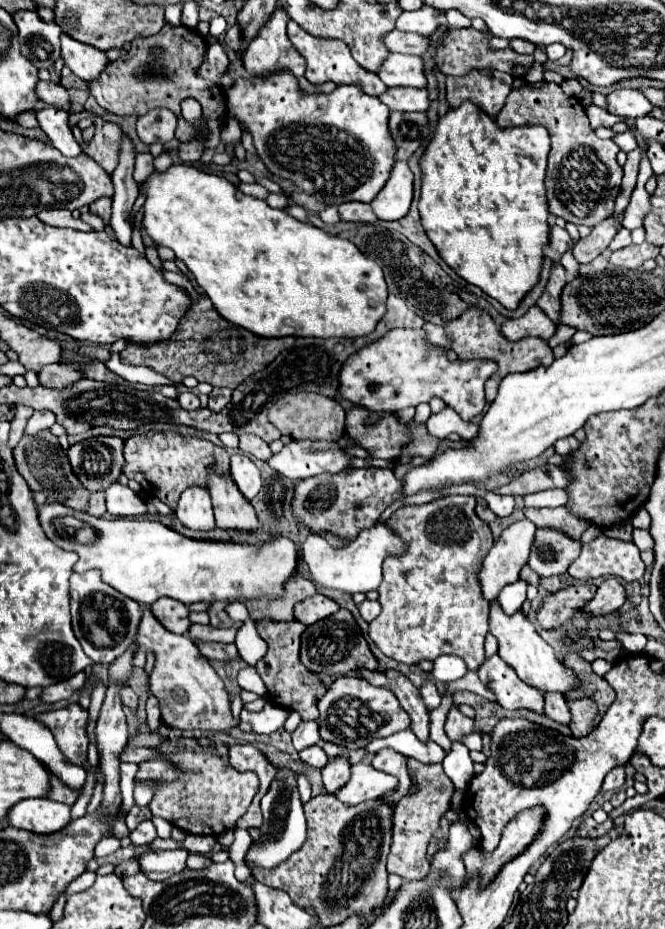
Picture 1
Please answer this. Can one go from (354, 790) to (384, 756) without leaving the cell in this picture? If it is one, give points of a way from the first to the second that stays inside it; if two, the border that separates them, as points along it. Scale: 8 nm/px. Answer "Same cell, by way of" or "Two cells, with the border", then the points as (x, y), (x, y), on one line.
Two cells, with the border (372, 764), (375, 769), (398, 777), (398, 789), (392, 793), (387, 793), (384, 797)

